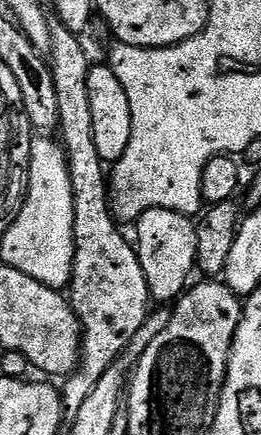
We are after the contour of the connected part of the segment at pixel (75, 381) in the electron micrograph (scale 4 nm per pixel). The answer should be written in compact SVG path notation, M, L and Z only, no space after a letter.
M58 17L48 18L47 28L51 34L49 62L53 85L57 89L57 135L67 153L67 168L73 189L75 264L72 265L69 302L79 318L81 358L79 366L66 376L64 383L67 384L61 387L64 412L73 417L77 409L85 405L85 397L97 389L97 381L105 377L109 365L113 365L131 344L131 338L137 329L141 329L152 310L153 298L138 250L115 224L116 216L109 198L109 175L93 141L93 116L89 110L87 80L89 62L87 51L83 48L84 40L76 37Z

